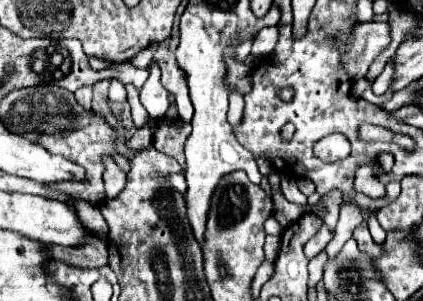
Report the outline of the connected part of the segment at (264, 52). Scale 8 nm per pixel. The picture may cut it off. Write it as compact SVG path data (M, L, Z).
M265 27L265 29L261 29L259 33L257 33L257 37L255 37L255 41L253 41L253 55L255 57L269 57L271 53L273 53L273 49L275 49L275 43L277 43L277 39L279 39L279 35L277 35L277 27Z

